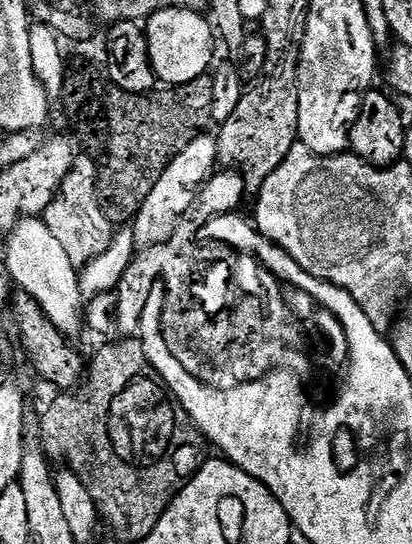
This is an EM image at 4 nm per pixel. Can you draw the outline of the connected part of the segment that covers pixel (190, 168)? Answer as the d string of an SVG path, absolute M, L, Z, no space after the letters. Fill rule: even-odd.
M200 136L192 140L171 161L169 168L161 176L161 180L157 180L153 192L149 192L133 226L136 247L164 245L168 241L166 238L176 233L183 214L189 212L189 208L195 202L196 194L207 183L207 179L211 177L219 162L219 143L214 137L207 137Z

